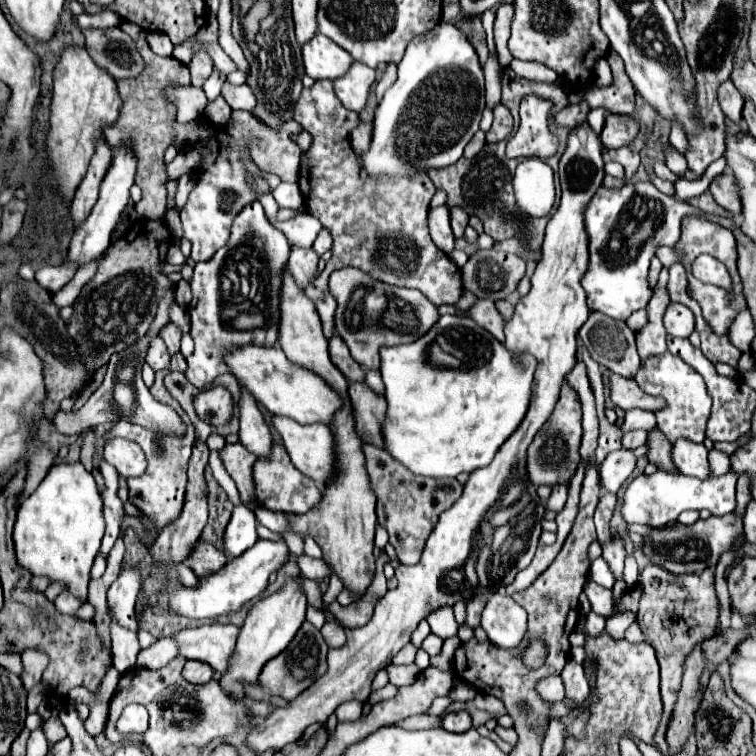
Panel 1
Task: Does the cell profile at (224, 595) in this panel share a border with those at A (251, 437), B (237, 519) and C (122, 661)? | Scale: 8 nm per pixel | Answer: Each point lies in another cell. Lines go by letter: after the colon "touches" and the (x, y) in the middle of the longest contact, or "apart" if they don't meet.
A: apart
B: touches (244, 550)
C: apart

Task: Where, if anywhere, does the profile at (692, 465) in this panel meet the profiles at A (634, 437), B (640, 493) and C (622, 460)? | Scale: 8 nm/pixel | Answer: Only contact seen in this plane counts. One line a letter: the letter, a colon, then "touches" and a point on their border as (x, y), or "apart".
A: apart
B: touches (693, 476)
C: apart

